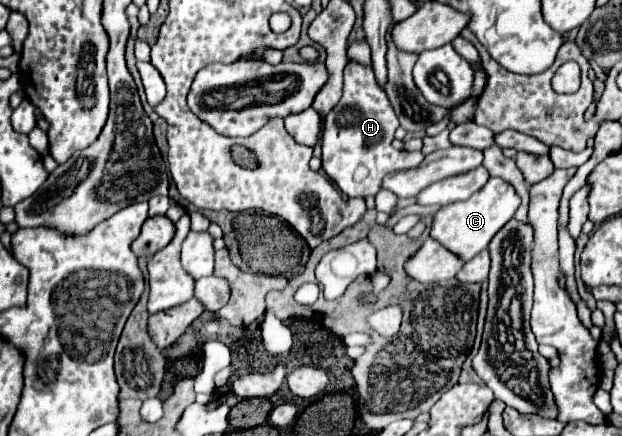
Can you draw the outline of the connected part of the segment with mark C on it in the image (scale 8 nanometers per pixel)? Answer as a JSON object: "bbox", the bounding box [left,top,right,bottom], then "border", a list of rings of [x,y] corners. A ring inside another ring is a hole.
{"bbox":[431,178,521,262],"border":[[[489,178],[489,182],[469,200],[455,202],[437,210],[437,214],[433,216],[431,238],[441,242],[441,246],[445,246],[449,252],[457,254],[463,262],[467,262],[489,246],[491,238],[513,218],[519,204],[521,198],[515,194],[515,188],[509,182],[501,178]]]}

